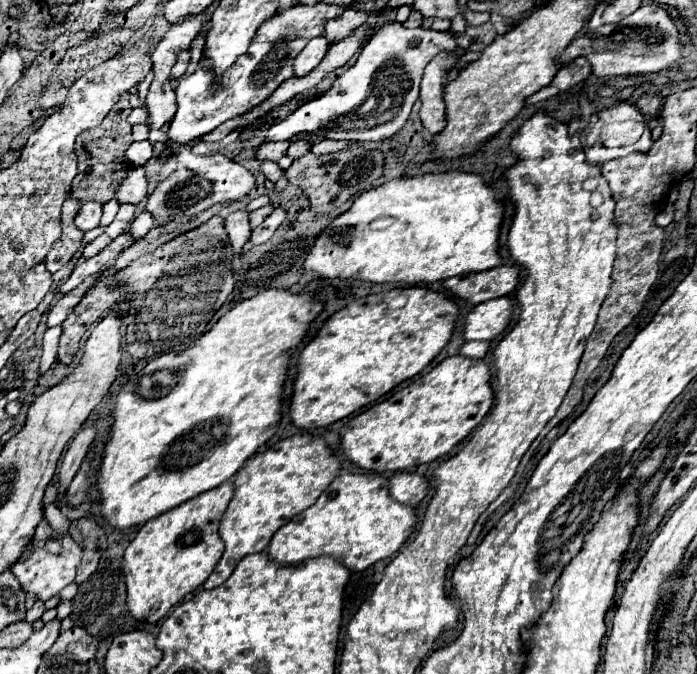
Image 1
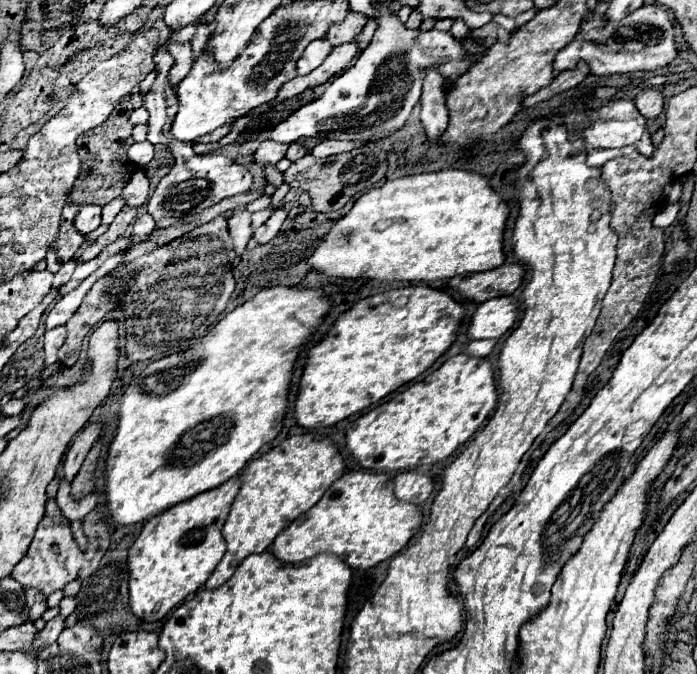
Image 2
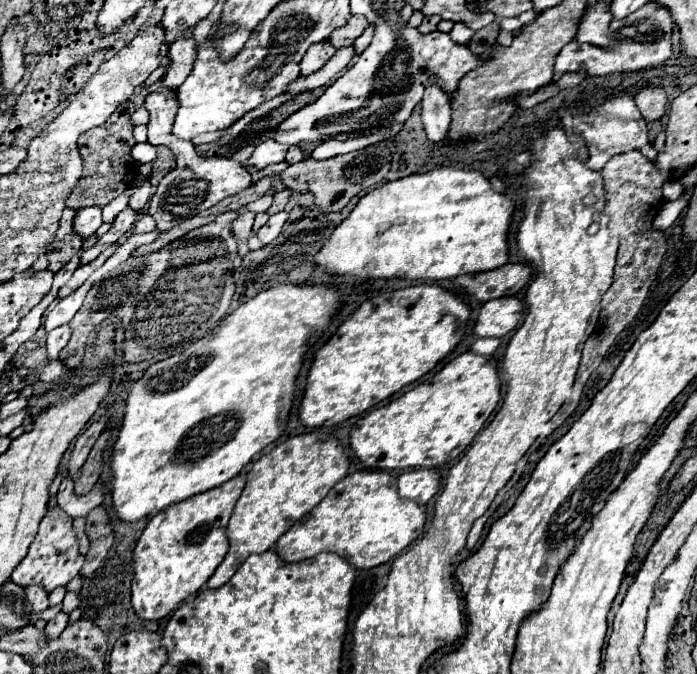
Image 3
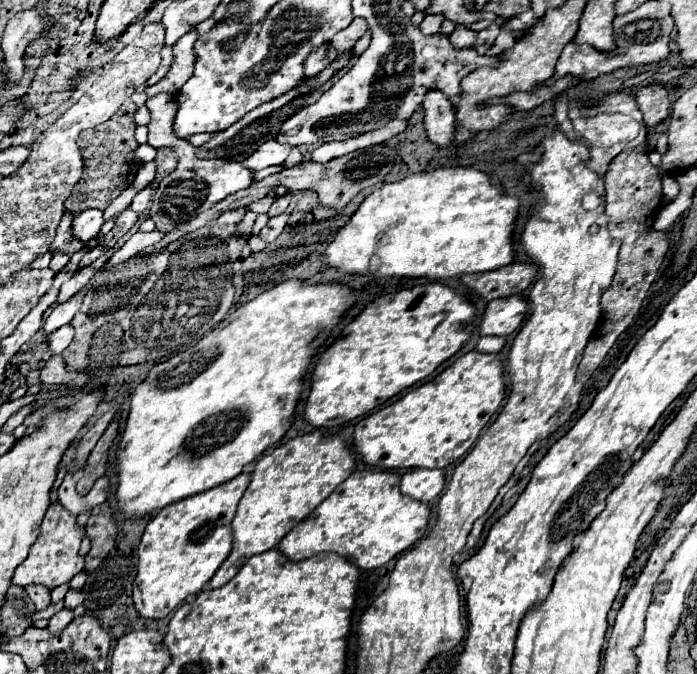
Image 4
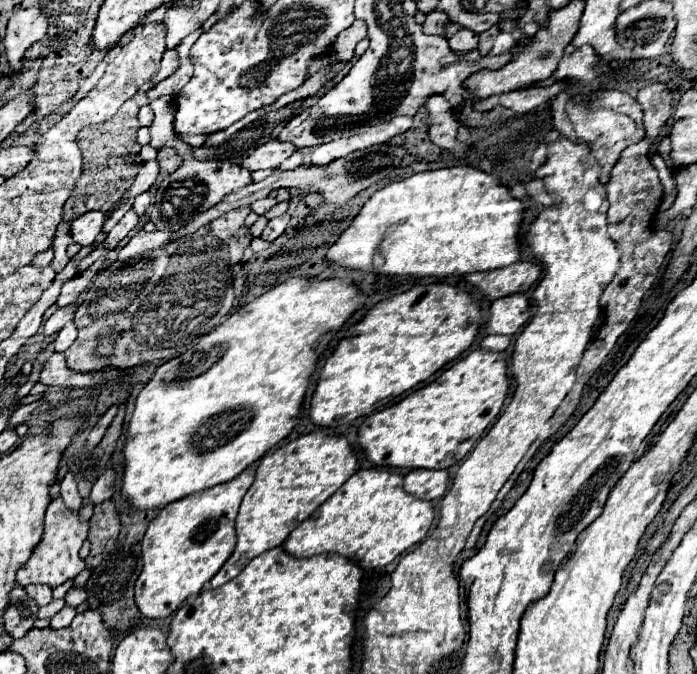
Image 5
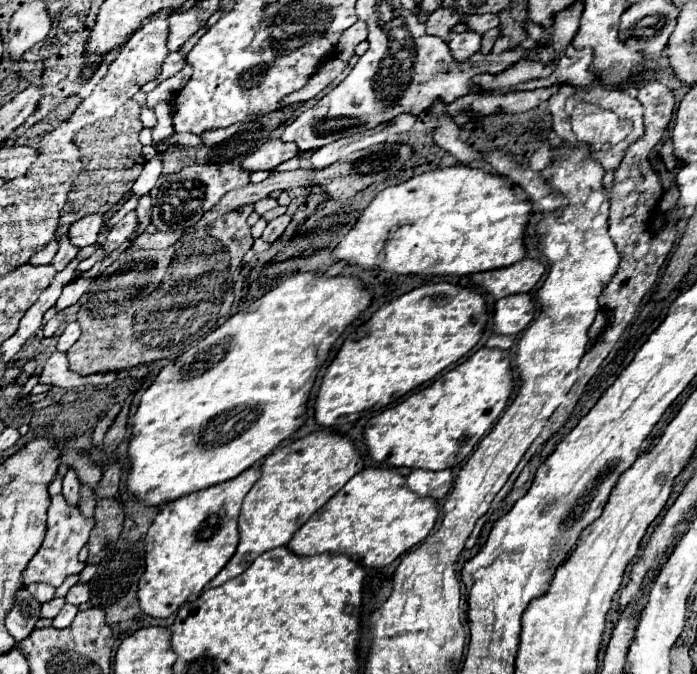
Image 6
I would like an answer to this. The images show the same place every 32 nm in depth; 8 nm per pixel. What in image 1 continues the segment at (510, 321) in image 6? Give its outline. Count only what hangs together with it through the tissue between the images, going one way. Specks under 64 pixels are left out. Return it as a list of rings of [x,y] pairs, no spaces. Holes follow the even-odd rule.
[[[492,298],[476,304],[464,318],[464,340],[492,340],[496,338],[510,322],[512,300]]]

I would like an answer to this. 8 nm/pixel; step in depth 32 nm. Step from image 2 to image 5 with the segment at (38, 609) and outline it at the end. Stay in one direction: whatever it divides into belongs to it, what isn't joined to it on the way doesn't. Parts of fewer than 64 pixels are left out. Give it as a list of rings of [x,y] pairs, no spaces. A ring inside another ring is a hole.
[[[30,584],[26,586],[26,592],[32,596],[32,600],[36,600],[38,608],[46,606],[52,600],[52,588],[50,586],[42,586],[42,584]]]

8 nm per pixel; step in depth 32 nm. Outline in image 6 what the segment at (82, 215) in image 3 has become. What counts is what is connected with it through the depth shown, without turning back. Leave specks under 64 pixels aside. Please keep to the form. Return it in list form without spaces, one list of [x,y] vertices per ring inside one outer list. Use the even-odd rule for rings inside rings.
[[[92,214],[92,216],[84,216],[84,220],[76,220],[68,230],[70,242],[78,248],[96,244],[102,224],[104,224],[104,216],[100,216],[100,214]]]

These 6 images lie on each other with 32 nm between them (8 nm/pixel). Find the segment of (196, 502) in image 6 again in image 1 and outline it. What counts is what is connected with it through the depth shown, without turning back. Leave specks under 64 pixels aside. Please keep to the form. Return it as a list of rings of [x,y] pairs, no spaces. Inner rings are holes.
[[[232,480],[220,488],[202,492],[196,500],[180,508],[172,508],[144,524],[122,558],[122,572],[126,582],[126,606],[136,620],[158,622],[166,612],[178,604],[188,592],[194,592],[210,576],[222,556],[224,544],[218,536],[218,522],[234,492]]]

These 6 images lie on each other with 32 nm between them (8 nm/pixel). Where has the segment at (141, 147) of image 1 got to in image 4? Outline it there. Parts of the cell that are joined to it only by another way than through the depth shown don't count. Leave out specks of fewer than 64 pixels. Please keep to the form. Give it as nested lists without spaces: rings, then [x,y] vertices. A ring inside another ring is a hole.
[[[150,144],[139,145],[138,150],[136,150],[136,158],[140,162],[150,162],[155,159],[156,154],[156,149],[150,146]]]

